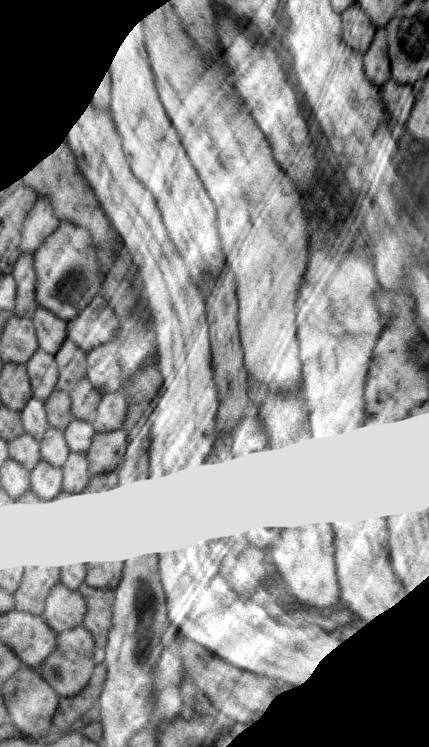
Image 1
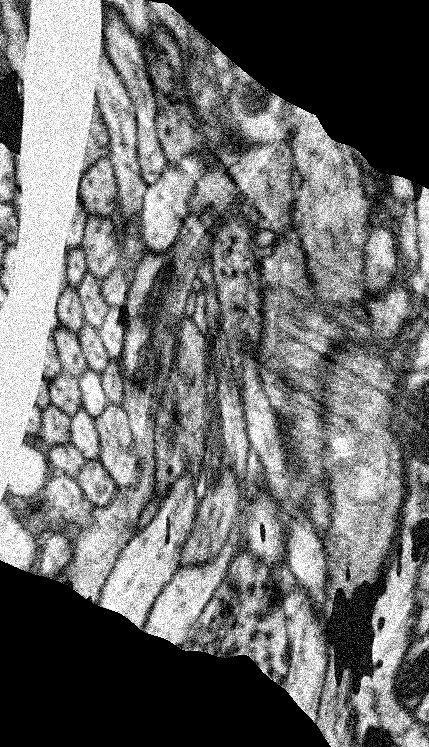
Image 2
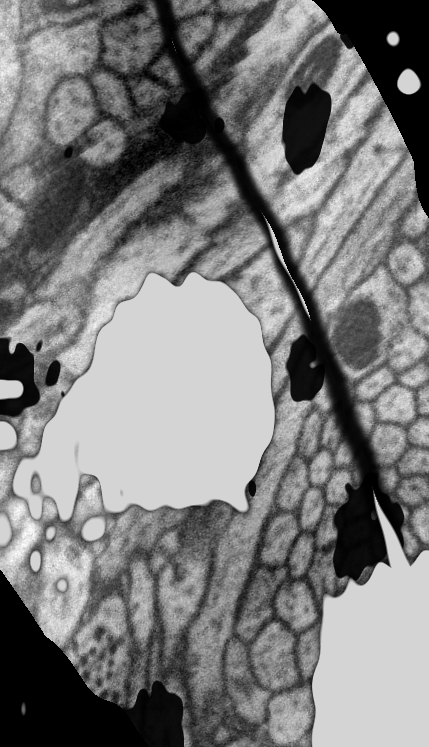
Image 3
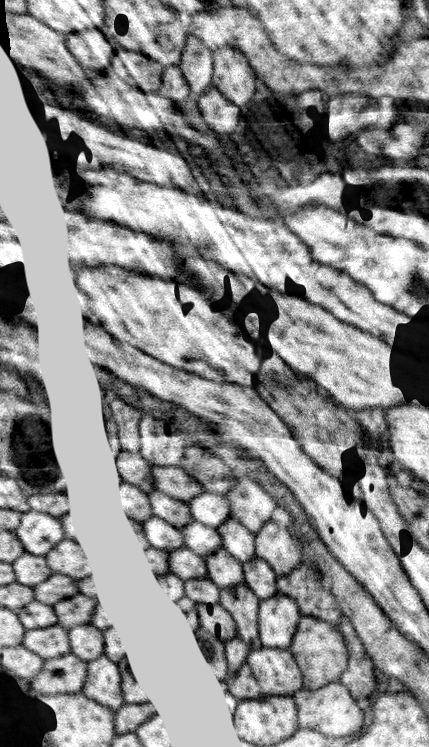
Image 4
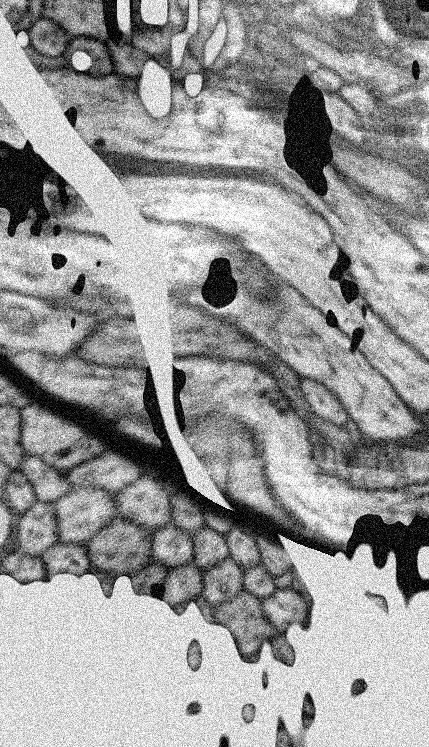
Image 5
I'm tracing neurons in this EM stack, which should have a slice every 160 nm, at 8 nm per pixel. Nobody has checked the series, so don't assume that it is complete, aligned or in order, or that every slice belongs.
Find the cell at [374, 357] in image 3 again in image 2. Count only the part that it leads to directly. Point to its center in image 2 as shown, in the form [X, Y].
[119, 453]

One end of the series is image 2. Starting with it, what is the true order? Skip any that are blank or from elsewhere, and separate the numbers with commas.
2, 5, 1, 4, 3

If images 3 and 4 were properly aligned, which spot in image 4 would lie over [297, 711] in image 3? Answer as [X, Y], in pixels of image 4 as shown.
[313, 709]

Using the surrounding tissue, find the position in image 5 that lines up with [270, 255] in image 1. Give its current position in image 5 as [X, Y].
[206, 258]

